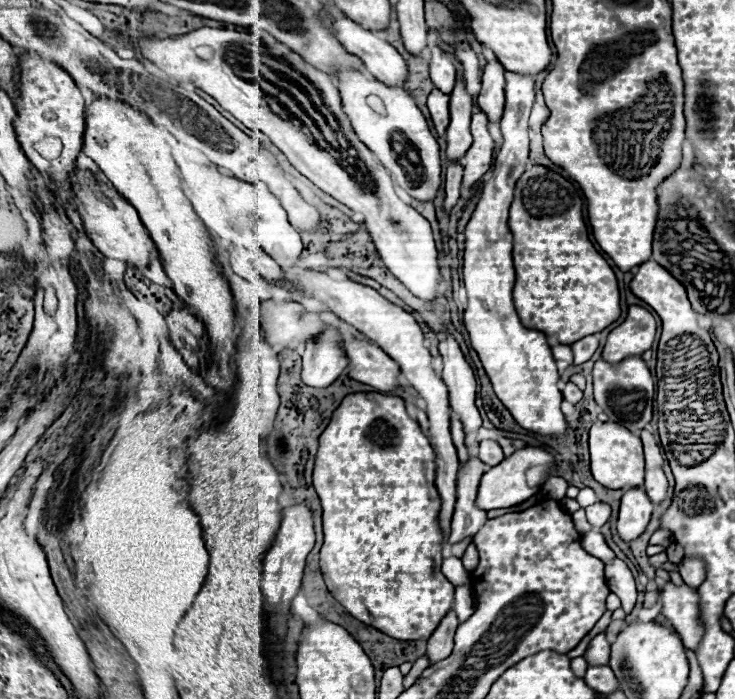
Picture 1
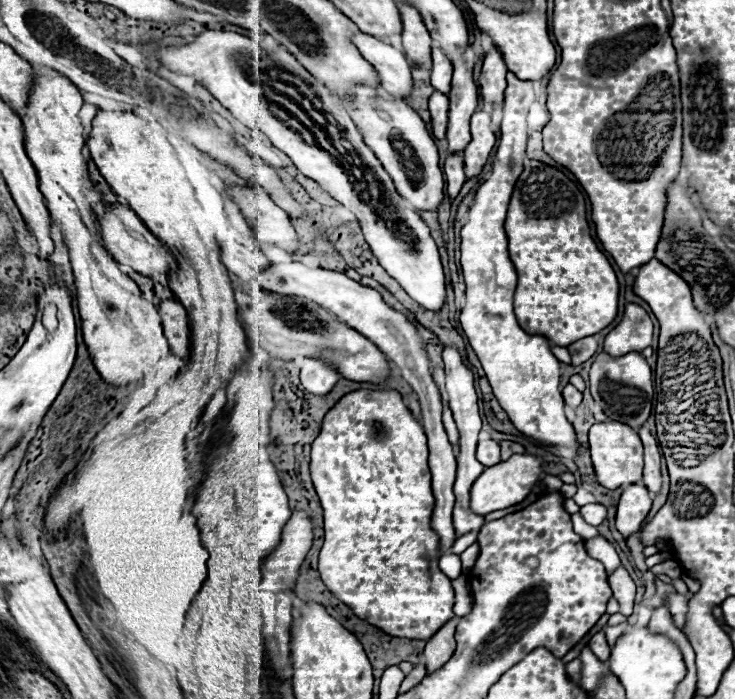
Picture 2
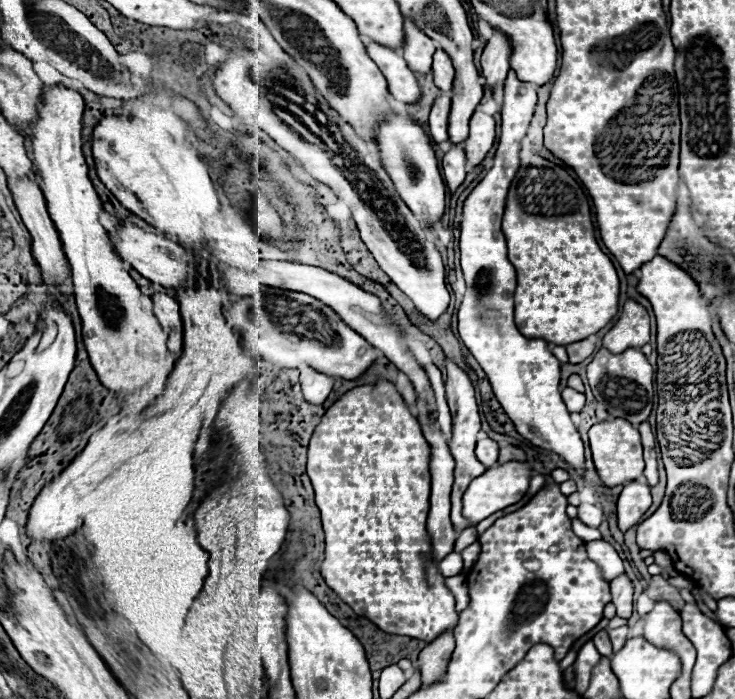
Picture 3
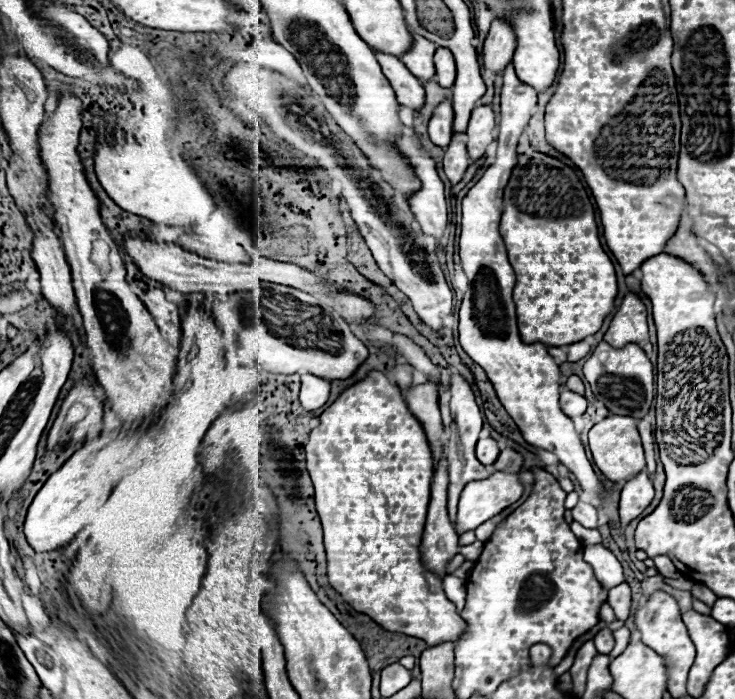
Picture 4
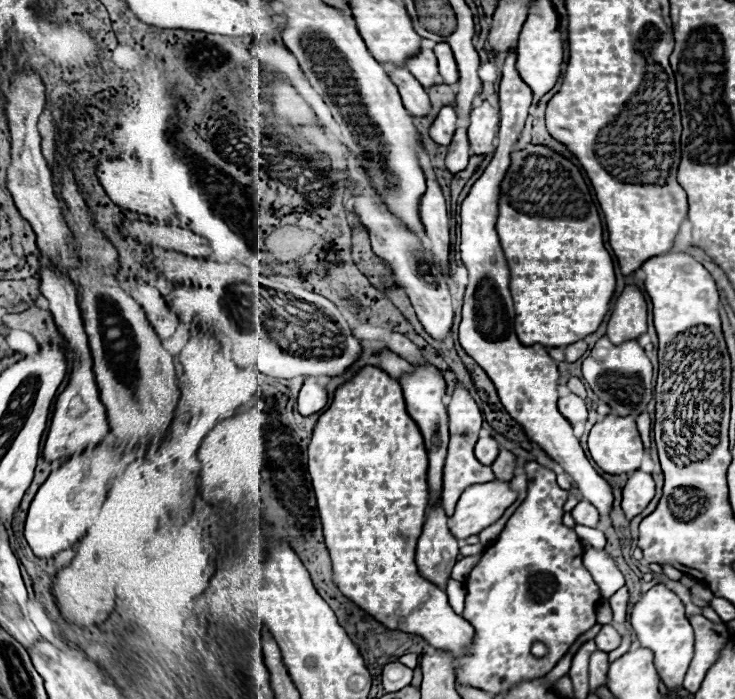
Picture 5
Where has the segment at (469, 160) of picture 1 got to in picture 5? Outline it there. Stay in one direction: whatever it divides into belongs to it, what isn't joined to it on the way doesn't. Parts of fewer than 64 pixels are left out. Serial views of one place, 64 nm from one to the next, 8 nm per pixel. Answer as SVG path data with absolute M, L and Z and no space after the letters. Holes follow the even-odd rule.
M484 102L478 108L472 108L470 126L468 126L470 152L476 156L486 154L486 148L494 140L496 128L498 128L498 112L490 102Z

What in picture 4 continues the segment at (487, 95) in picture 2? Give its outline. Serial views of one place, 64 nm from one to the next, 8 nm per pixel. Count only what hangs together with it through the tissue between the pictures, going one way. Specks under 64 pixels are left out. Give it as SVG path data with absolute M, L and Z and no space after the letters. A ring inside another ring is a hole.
M502 18L492 20L490 34L484 42L484 68L502 74L516 50L516 34Z

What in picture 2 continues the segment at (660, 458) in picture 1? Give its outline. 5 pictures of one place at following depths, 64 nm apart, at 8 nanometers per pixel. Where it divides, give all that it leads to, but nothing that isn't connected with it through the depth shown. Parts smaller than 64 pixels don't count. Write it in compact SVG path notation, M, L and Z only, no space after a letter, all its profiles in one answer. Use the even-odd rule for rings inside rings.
M642 426L639 429L638 435L642 441L644 450L644 485L652 494L658 494L660 488L662 488L661 463L663 458L661 449L656 437L650 434L650 430L646 426Z

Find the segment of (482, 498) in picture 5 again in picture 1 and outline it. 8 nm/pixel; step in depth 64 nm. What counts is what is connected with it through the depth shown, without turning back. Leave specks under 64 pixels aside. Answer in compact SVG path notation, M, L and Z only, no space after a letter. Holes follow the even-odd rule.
M526 446L518 452L514 452L512 456L504 458L500 464L492 466L488 472L484 472L480 486L478 486L478 496L476 496L476 504L482 510L496 510L496 508L510 508L516 506L524 500L528 500L530 496L534 496L538 492L538 488L530 488L526 484L526 470L538 464L552 464L554 456L550 452L546 452L544 448L534 448L534 446Z

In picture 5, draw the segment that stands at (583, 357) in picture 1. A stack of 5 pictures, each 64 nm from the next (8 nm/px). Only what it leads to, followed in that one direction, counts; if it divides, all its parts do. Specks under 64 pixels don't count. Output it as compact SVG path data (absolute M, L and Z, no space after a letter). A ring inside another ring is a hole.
M580 340L580 342L574 342L574 344L566 346L564 354L566 354L566 360L568 360L568 362L576 362L578 358L582 358L582 356L584 356L584 352L586 352L586 350L588 350L588 344L586 344L584 340Z

